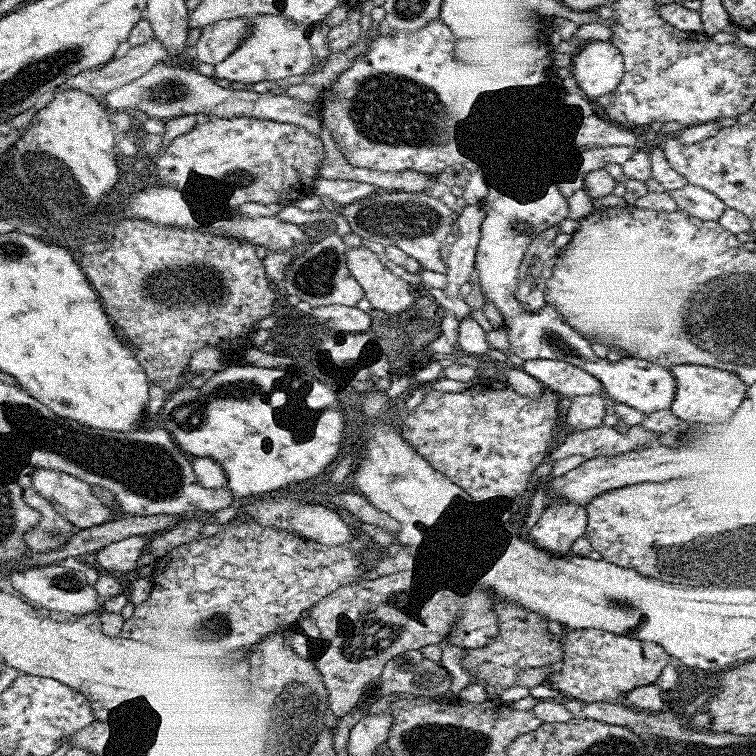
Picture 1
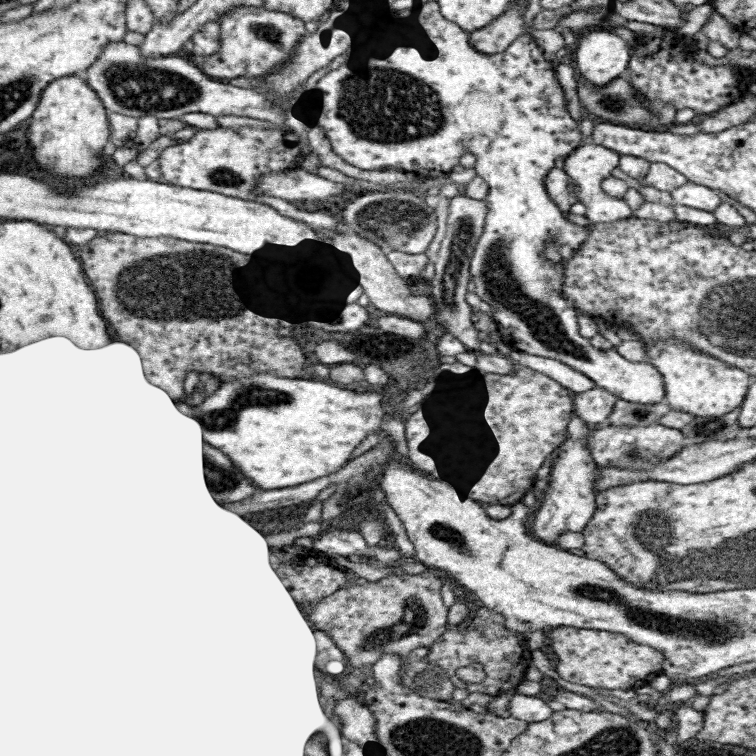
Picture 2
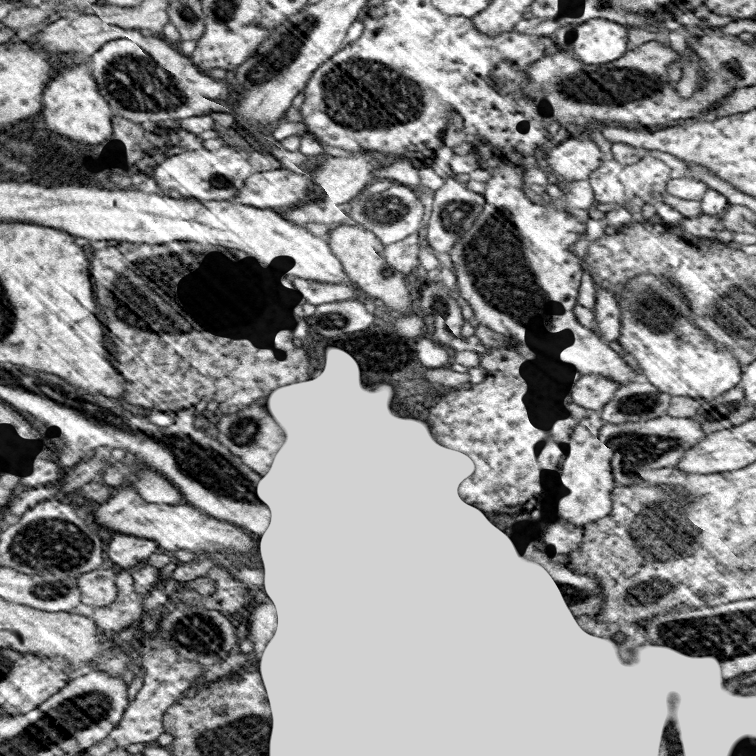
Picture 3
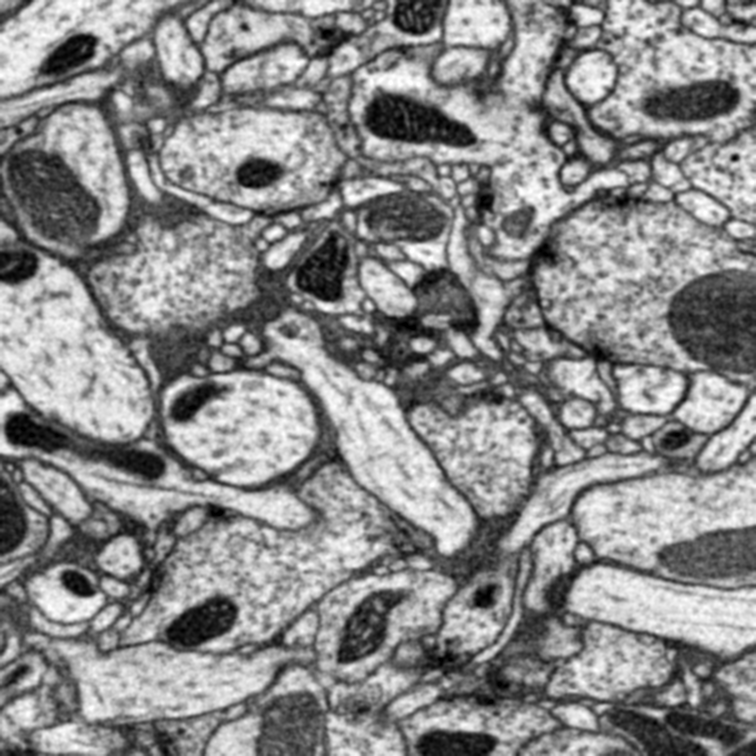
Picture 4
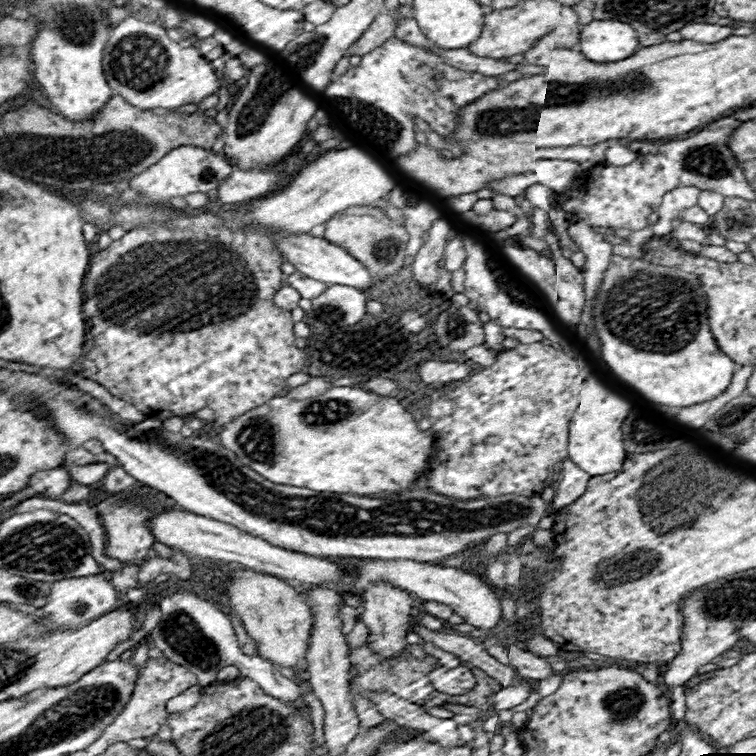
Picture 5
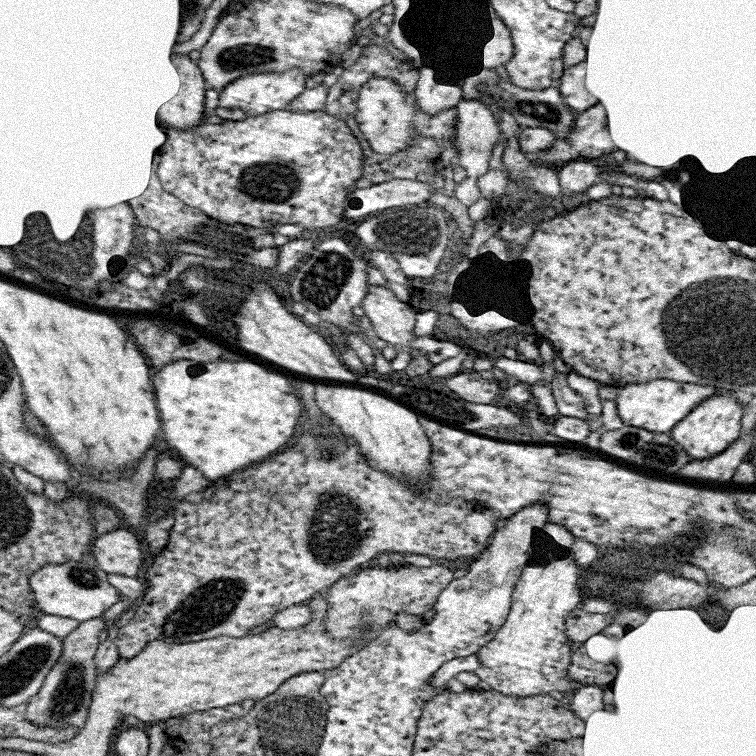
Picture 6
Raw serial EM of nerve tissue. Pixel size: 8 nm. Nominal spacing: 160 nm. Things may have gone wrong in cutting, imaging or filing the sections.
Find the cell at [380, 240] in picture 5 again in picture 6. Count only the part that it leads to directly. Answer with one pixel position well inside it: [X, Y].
[394, 323]

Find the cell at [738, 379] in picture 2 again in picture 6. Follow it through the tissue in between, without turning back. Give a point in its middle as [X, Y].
[709, 428]

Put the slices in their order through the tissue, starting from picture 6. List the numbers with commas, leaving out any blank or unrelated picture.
6, 4, 1, 2, 3, 5

